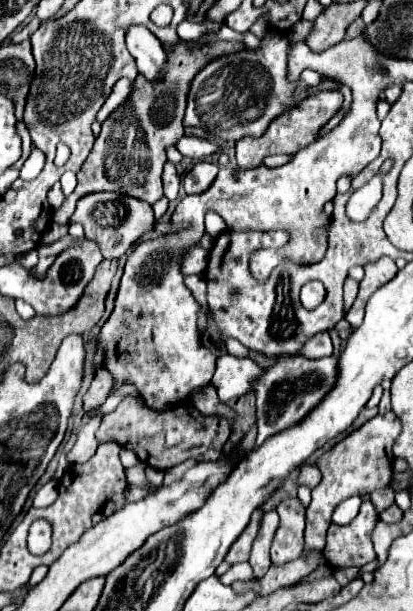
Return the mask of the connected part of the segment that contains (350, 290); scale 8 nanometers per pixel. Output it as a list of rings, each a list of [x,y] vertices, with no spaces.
[[[347,279],[345,281],[345,313],[351,309],[351,305],[353,305],[353,301],[355,301],[355,297],[357,297],[357,281],[353,281],[353,279]]]

